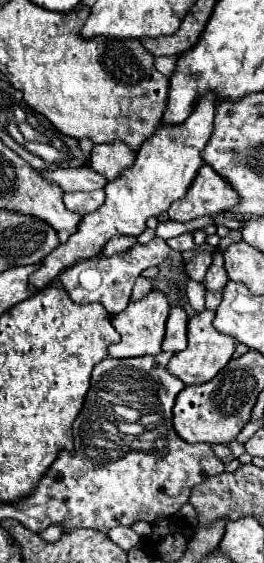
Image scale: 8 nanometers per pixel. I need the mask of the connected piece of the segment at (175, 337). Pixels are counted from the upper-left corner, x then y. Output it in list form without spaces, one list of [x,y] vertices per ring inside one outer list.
[[[180,305],[170,307],[162,351],[178,353],[178,351],[186,349],[186,343],[188,343],[186,341],[186,323],[188,323],[188,317],[186,317],[184,307],[180,307]]]

